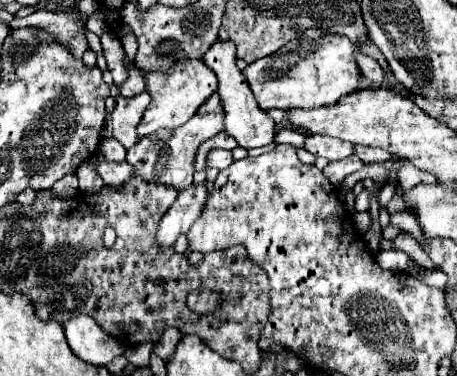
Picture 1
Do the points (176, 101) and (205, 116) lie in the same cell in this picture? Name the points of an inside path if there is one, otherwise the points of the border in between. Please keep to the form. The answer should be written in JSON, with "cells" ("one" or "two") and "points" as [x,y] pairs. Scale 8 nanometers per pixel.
{"cells":"two","points":[[139,138],[149,137],[159,130],[179,129],[196,114],[200,105],[203,105],[204,101],[208,100],[208,97],[213,96],[217,92]]}

